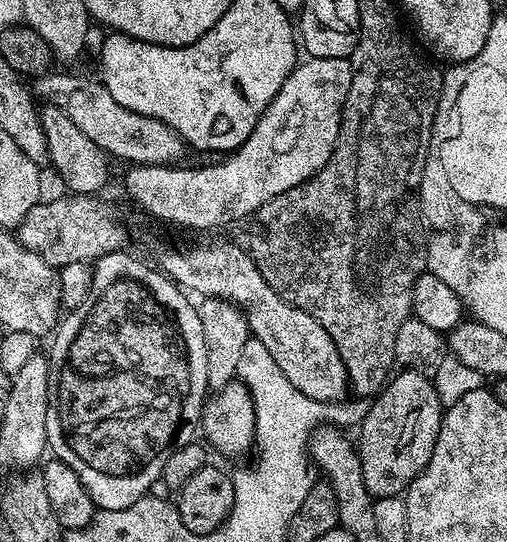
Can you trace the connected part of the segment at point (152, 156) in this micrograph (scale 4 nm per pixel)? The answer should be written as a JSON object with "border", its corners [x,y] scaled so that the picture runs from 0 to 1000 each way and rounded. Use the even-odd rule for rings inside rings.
{"border":[[[77,137],[63,151],[63,173],[77,190],[108,196],[181,258],[219,293],[243,292],[249,303],[276,306],[331,306],[351,303],[371,282],[371,271],[357,251],[316,221],[245,199],[221,185],[221,170],[191,142],[168,144],[162,137]],[[241,255],[256,255],[256,269],[241,269]]]}

